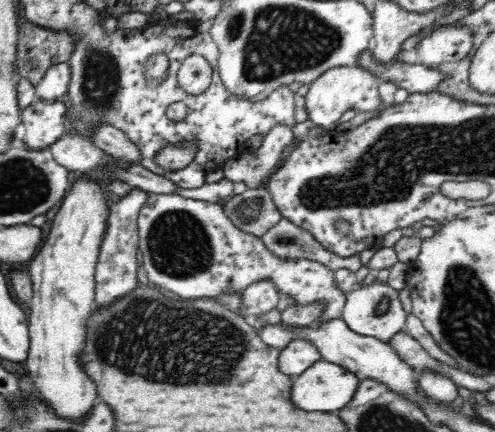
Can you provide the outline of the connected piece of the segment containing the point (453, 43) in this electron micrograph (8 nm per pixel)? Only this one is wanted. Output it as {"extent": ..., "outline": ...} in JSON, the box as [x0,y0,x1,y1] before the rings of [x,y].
{"extent":[419,26,473,66],"outline":[[[465,26],[441,27],[419,44],[419,57],[424,66],[460,61],[471,51],[473,36]]]}

